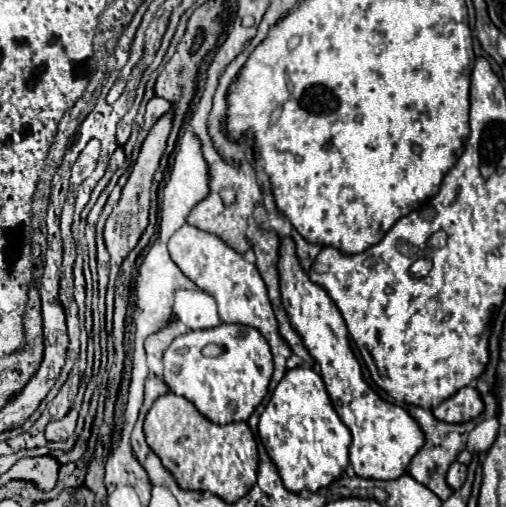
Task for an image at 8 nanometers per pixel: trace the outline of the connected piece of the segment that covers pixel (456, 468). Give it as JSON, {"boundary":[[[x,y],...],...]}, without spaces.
{"boundary":[[[454,461],[454,463],[450,465],[450,469],[448,469],[448,473],[446,473],[446,483],[450,485],[452,491],[460,489],[462,483],[466,481],[466,469],[468,469],[468,467],[462,465],[462,463],[458,463],[458,461]]]}

